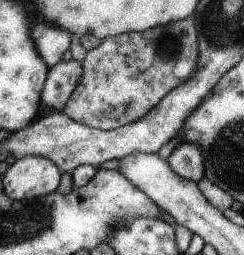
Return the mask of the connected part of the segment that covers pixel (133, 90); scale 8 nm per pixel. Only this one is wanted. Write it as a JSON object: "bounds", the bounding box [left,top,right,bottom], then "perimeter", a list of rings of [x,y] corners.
{"bounds":[62,16,201,131],"perimeter":[[[192,16],[146,31],[108,36],[82,60],[79,86],[62,112],[78,124],[104,131],[142,119],[174,88],[192,78],[201,52],[198,44],[198,28]]]}

